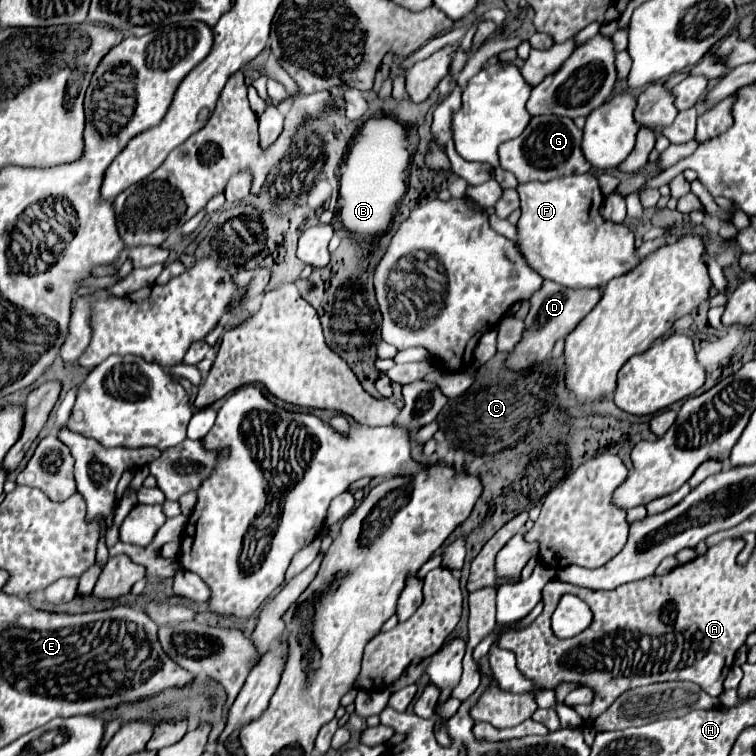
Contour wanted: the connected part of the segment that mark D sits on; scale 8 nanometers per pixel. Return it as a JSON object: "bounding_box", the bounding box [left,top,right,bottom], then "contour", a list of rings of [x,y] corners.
{"bounding_box":[507,282,601,370],"contour":[[[545,282],[543,288],[539,292],[535,292],[535,296],[531,296],[531,310],[525,318],[525,326],[527,326],[527,332],[523,334],[523,340],[515,346],[513,352],[509,352],[509,358],[507,358],[507,368],[511,370],[521,370],[521,368],[529,368],[531,364],[537,364],[537,362],[543,362],[555,342],[563,336],[567,336],[595,306],[597,302],[601,300],[601,290],[599,288],[583,288],[583,290],[571,290],[571,288],[565,288],[561,284],[555,284],[555,282]]]}

